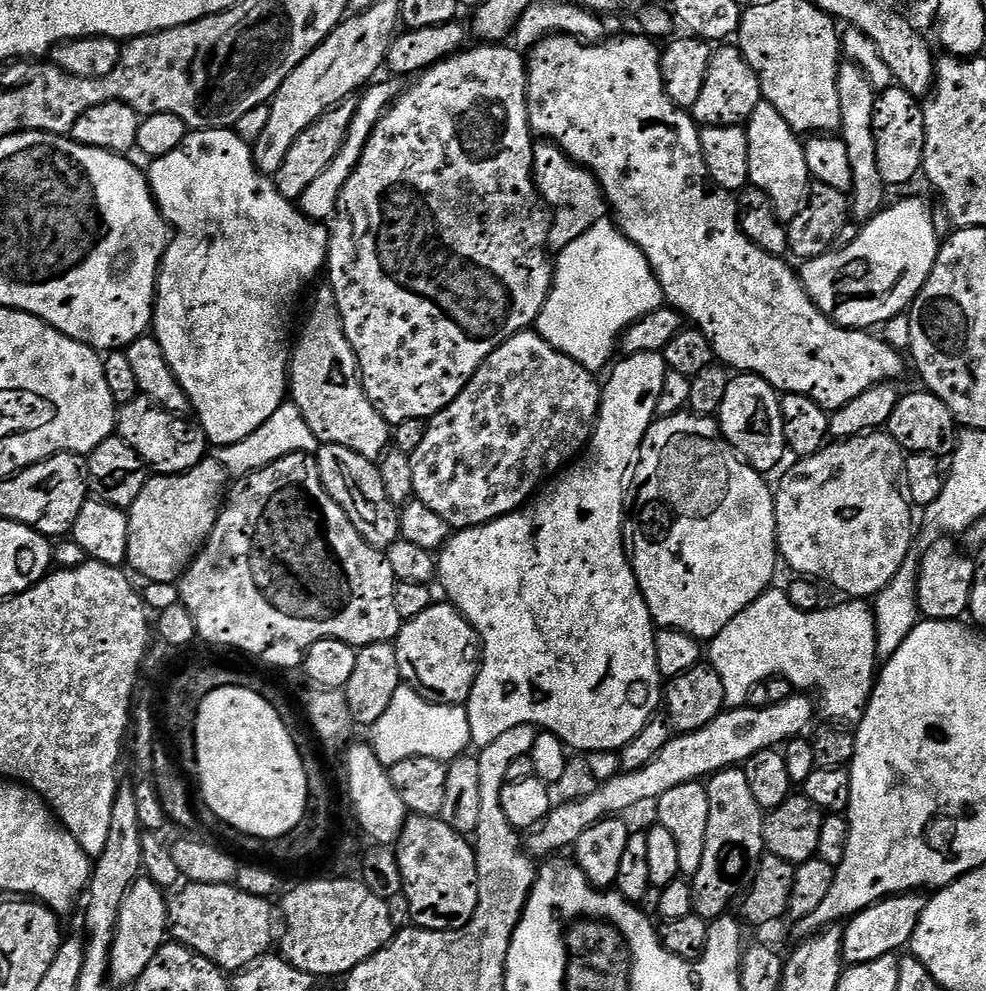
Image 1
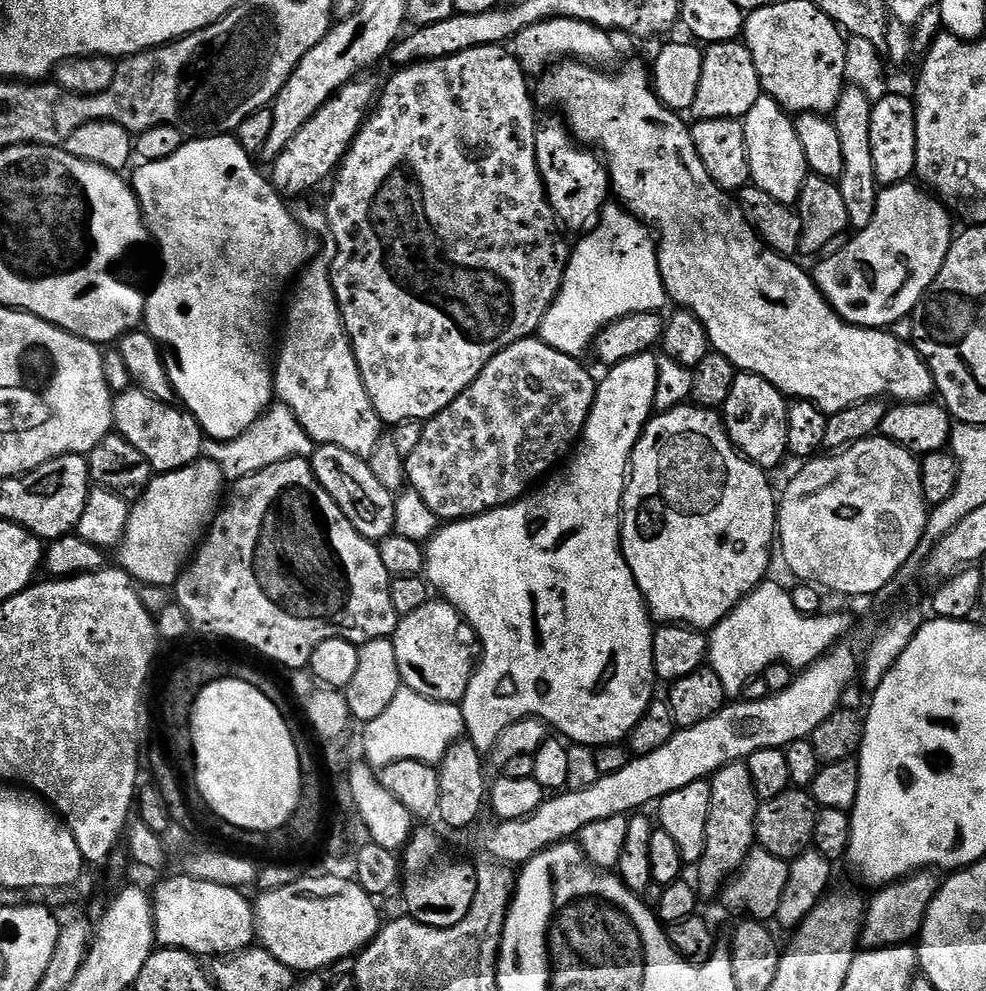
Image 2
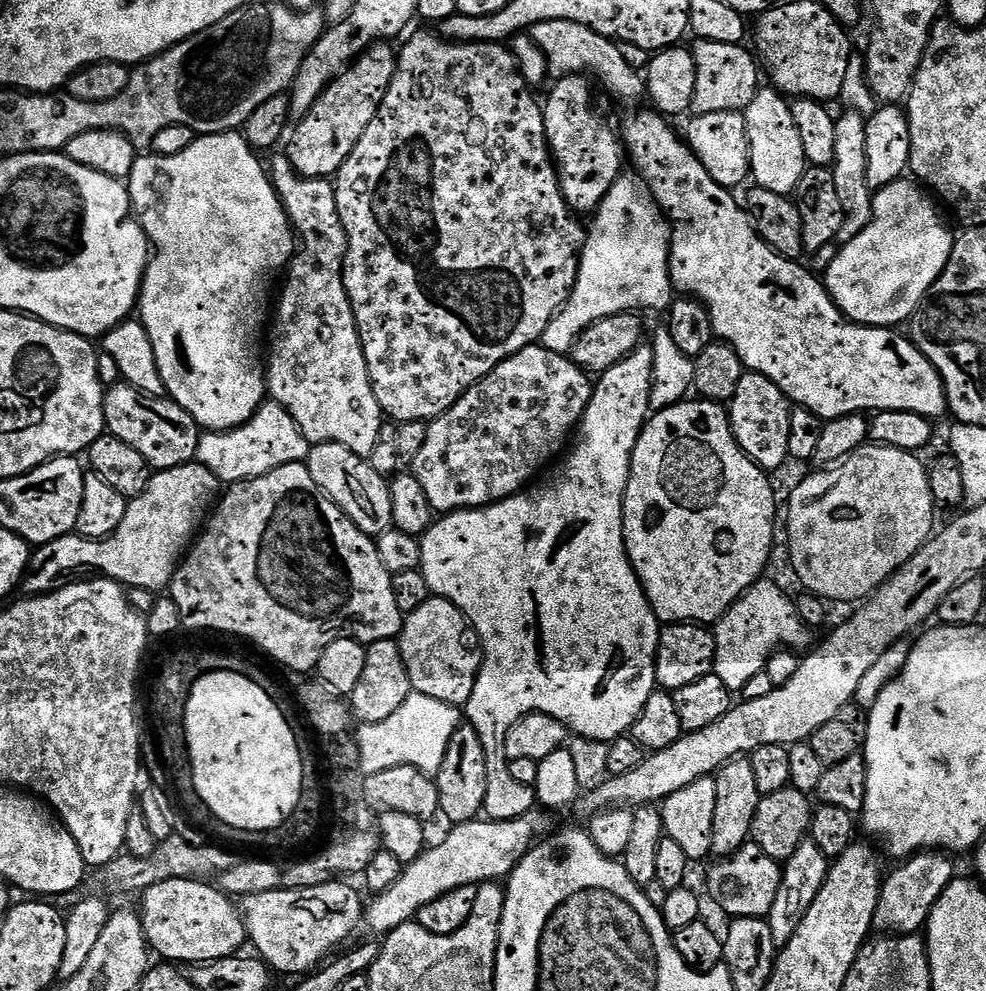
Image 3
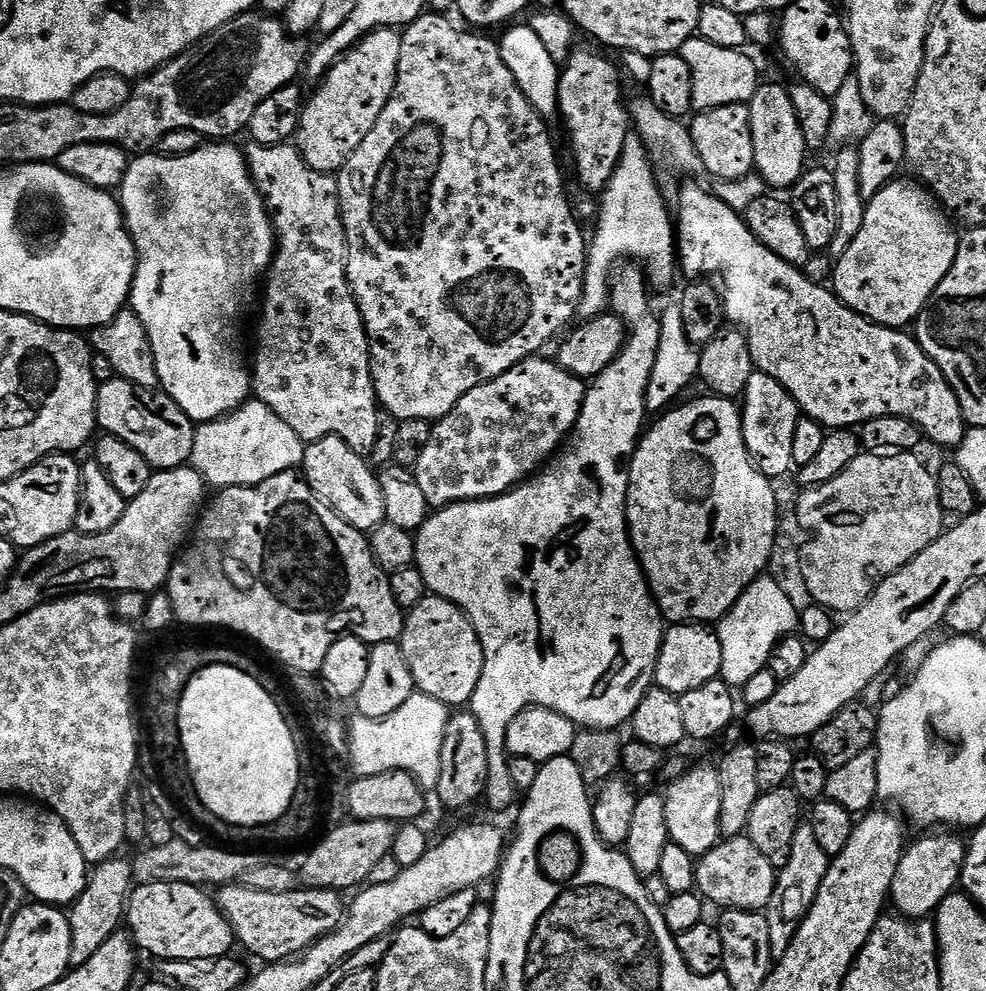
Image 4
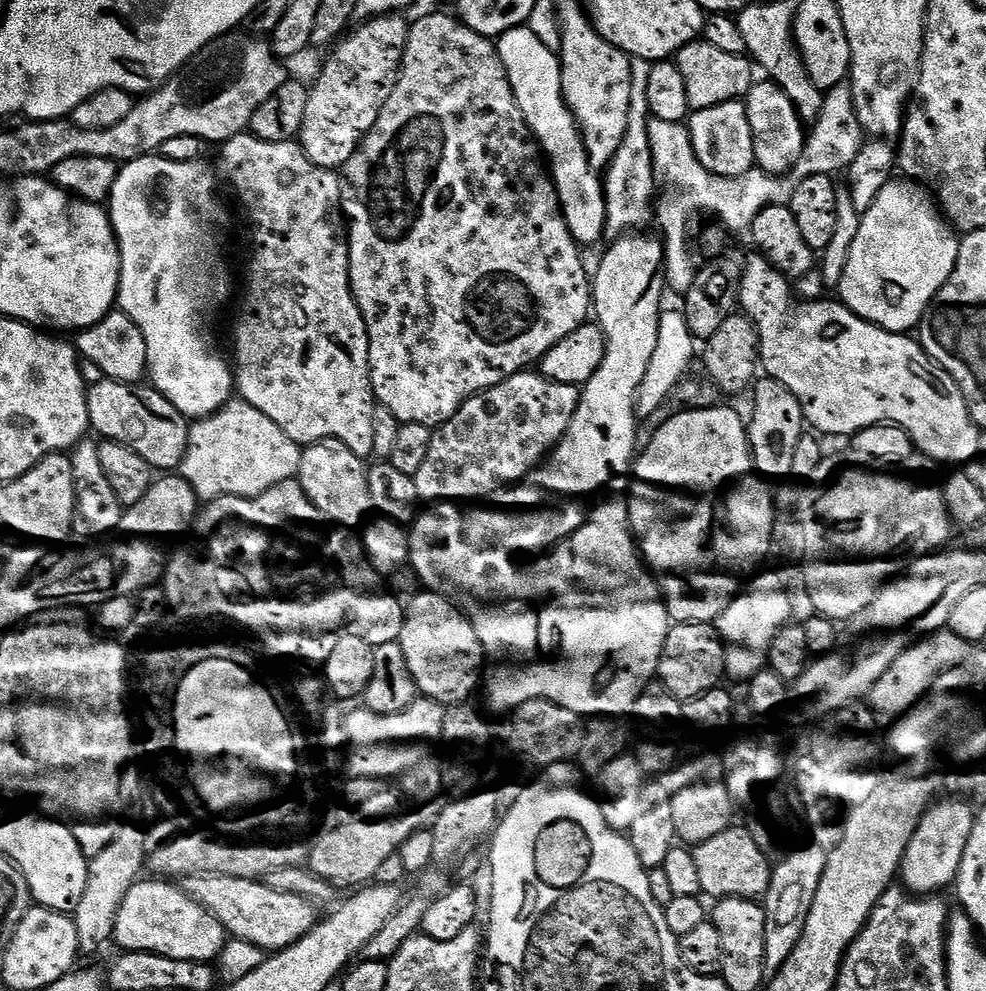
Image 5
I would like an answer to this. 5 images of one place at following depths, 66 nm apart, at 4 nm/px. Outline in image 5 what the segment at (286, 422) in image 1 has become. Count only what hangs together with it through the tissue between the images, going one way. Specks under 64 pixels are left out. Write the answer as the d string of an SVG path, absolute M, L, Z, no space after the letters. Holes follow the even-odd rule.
M233 398L212 413L197 419L188 429L188 449L178 469L179 475L195 490L201 501L217 500L220 496L260 496L283 480L291 480L300 471L301 445L295 444L262 410L242 399Z

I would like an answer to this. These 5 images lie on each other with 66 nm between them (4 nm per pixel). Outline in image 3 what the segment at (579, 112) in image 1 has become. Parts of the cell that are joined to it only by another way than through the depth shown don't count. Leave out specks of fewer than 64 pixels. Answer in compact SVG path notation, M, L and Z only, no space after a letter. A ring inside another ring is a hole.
M640 110L635 114L629 115L632 117L625 122L624 128L622 127L622 143L627 155L630 157L631 167L632 164L636 167L634 169L635 175L643 181L652 199L656 201L665 217L674 225L675 239L670 244L669 261L673 289L685 297L700 301L708 309L712 325L716 331L715 339L731 345L747 371L757 372L766 378L770 378L770 382L774 382L774 386L782 389L785 396L788 397L793 405L818 414L820 419L825 422L834 418L842 418L843 416L875 414L877 412L885 412L886 410L910 410L914 414L922 414L927 420L933 422L939 421L939 416L942 414L945 415L948 412L948 396L944 392L944 383L936 367L920 353L920 349L912 343L911 339L907 335L899 336L896 333L899 331L893 330L891 327L877 328L875 326L865 326L863 324L855 324L853 320L848 319L840 311L839 306L832 300L832 295L824 287L824 281L819 275L813 274L805 265L804 269L802 266L803 263L795 260L787 260L784 256L780 256L758 235L756 227L752 225L752 219L748 217L747 211L742 207L741 201L739 199L735 200L732 197L735 195L732 195L729 189L718 186L718 182L714 182L714 178L710 178L710 174L706 174L706 166L702 166L702 162L698 162L698 158L692 152L692 149L682 139L681 133L679 136L668 125L671 123L661 113L655 110L642 111Z

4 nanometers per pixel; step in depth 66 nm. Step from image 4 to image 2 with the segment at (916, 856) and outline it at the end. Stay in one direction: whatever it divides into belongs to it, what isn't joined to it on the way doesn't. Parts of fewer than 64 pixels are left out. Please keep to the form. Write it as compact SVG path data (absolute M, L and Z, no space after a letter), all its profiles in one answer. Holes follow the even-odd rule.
M932 870L914 872L911 876L887 885L875 893L873 900L869 899L864 914L864 926L860 929L859 943L865 949L870 948L893 948L895 944L906 944L915 941L920 932L924 929L924 919L930 910L930 902L938 894L942 880L936 877L937 873Z

